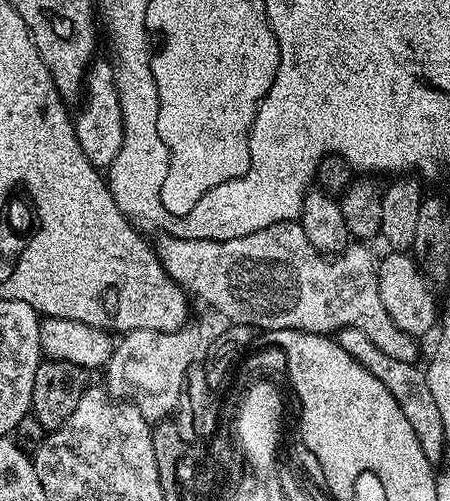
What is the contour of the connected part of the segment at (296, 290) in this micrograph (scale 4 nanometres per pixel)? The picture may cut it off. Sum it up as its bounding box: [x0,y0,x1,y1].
[154,220,420,363]

